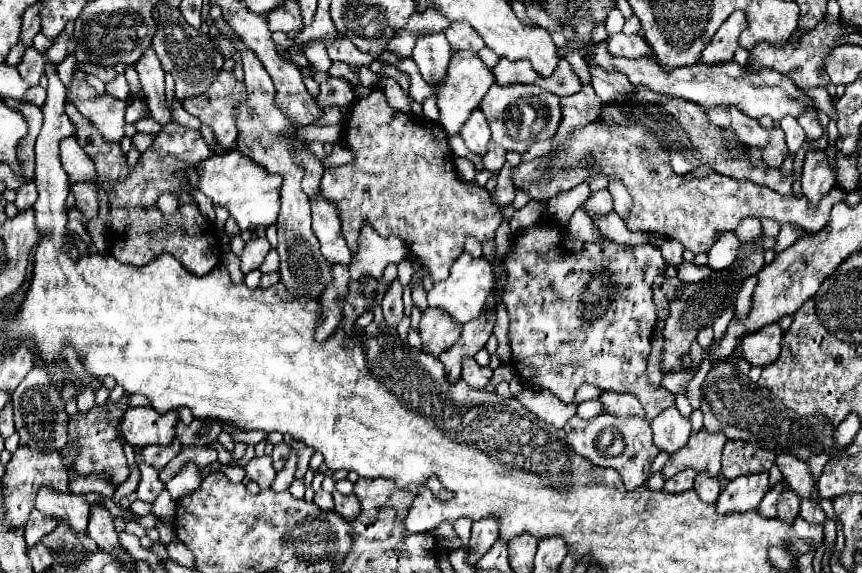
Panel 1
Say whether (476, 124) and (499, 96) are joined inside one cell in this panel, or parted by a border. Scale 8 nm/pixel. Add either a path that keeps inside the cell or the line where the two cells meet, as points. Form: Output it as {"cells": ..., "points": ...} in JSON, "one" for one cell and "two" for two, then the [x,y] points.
{"cells":"two","points":[[479,108],[482,110],[482,113],[484,113],[485,118],[487,118],[487,120],[489,121],[489,126],[491,129],[491,142]]}

